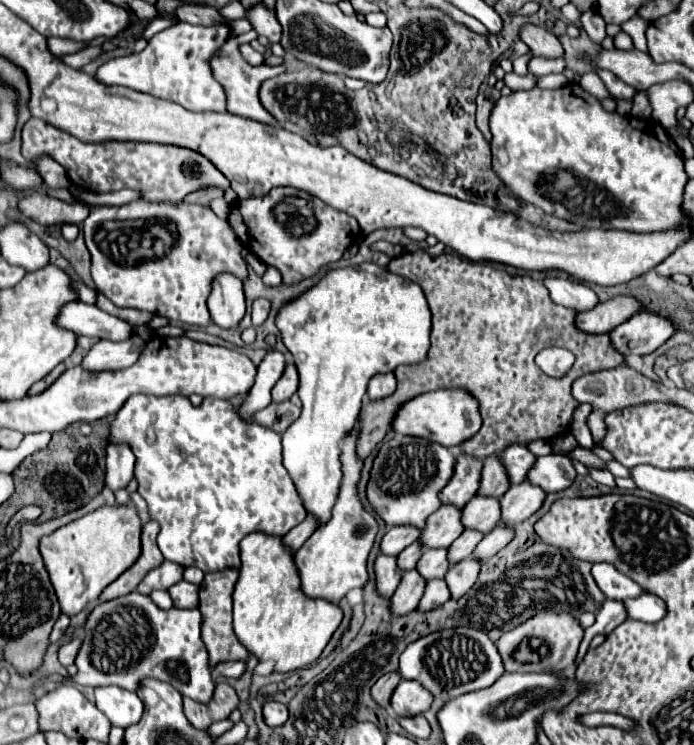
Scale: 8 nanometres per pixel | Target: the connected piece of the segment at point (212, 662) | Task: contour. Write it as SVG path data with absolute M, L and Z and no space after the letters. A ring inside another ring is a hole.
M221 570L221 572L209 572L205 574L205 580L199 588L199 610L203 614L201 624L201 638L209 652L209 666L211 670L227 660L247 660L249 652L239 646L239 640L231 628L231 594L235 588L235 582L239 578L237 570Z

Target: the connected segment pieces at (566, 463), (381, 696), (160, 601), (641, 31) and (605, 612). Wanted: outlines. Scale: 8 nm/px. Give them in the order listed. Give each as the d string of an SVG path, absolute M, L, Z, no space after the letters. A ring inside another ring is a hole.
M551 454L537 458L535 466L529 472L529 482L541 486L547 492L561 492L573 484L575 476L577 470L569 458Z
M389 672L389 674L381 676L381 678L373 684L373 688L371 688L373 698L375 698L381 706L389 706L391 694L393 694L393 690L397 688L399 682L401 682L401 676L399 676L397 672Z
M156 590L150 594L150 597L153 602L163 610L169 610L173 607L173 602L168 591Z
M633 16L633 18L629 18L627 22L621 24L621 30L627 32L627 34L633 38L635 48L641 50L641 52L647 52L647 40L645 40L645 30L647 30L647 26L649 26L649 22L643 20L641 16Z
M605 600L603 606L601 606L601 610L597 612L595 618L597 618L595 624L584 631L584 637L579 646L575 661L576 666L579 665L579 662L581 662L583 656L585 656L595 634L609 634L609 632L613 632L621 622L627 620L625 604L623 604L623 602L617 602L617 600Z

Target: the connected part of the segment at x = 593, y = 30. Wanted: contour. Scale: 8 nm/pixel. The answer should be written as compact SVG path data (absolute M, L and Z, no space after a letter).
M587 10L583 16L581 16L581 26L585 28L585 32L591 36L593 42L601 44L603 38L607 36L605 34L605 20L601 18L601 14L597 14L595 10Z

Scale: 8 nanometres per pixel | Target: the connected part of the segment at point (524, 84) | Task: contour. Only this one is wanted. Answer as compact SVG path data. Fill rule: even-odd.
M513 72L505 74L505 86L509 86L511 90L531 90L535 86L535 76L527 74L527 76L517 76Z

